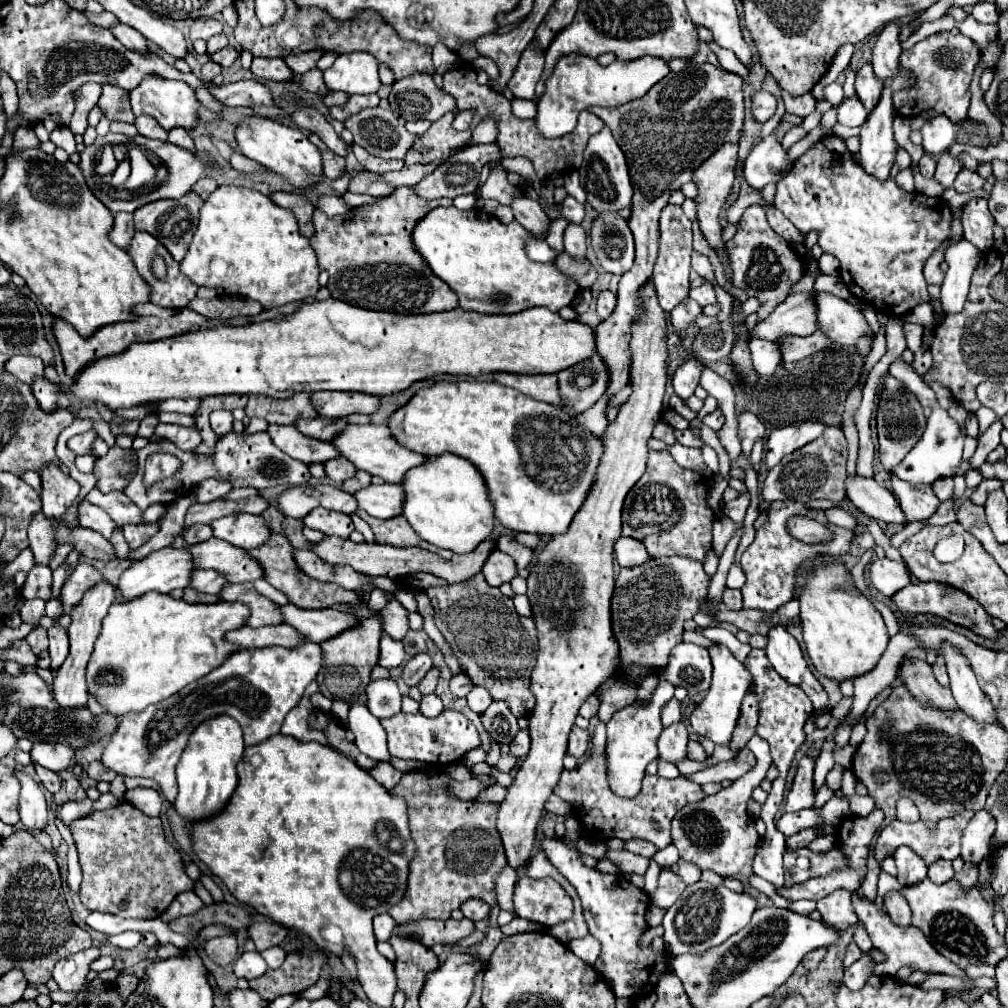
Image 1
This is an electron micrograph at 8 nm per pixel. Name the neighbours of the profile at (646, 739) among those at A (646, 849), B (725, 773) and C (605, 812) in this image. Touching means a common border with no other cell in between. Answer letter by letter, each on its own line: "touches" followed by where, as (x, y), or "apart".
A: apart
B: apart
C: touches (607, 771)

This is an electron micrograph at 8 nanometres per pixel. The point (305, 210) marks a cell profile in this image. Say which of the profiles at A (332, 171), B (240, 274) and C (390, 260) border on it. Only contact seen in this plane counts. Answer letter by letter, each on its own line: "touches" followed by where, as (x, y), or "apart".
A: apart
B: touches (293, 214)
C: touches (312, 223)

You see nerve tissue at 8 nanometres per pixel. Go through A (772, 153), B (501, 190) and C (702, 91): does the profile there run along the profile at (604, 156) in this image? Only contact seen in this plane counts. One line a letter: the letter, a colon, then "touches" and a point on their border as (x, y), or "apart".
A: apart
B: apart
C: touches (626, 161)

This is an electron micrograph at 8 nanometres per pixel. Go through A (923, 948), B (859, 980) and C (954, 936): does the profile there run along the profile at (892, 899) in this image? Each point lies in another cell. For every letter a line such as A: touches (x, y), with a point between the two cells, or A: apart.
A: touches (892, 920)
B: apart
C: touches (908, 905)

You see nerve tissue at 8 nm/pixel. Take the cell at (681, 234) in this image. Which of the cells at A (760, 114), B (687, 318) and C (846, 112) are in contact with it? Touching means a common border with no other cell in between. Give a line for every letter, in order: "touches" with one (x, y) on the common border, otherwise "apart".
A: apart
B: touches (677, 305)
C: apart

